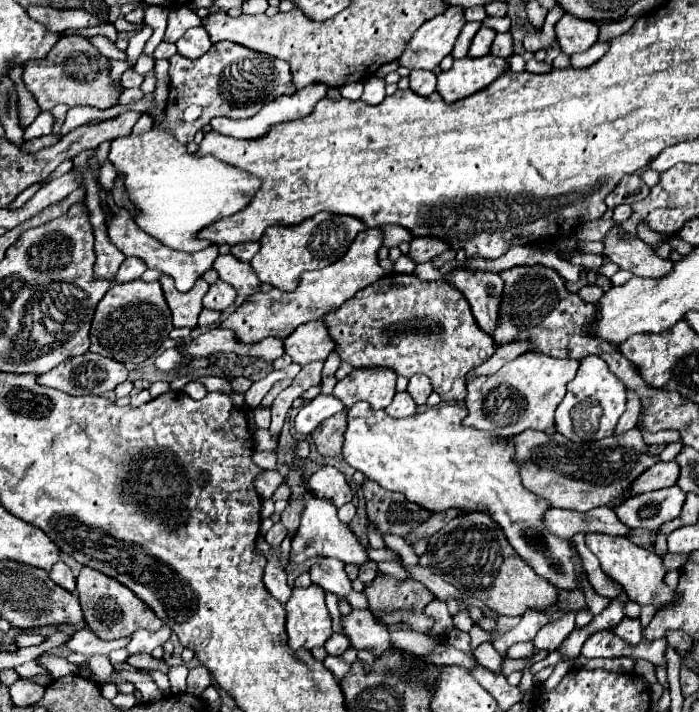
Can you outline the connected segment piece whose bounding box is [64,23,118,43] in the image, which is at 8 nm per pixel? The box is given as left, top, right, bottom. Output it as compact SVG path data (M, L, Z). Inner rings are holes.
M104 23L104 25L98 25L98 27L90 27L90 29L80 29L80 31L76 31L76 29L68 29L68 31L64 31L64 33L80 33L80 35L84 35L84 37L92 37L92 35L104 35L104 37L108 37L112 43L116 43L116 39L118 39L118 31L114 29L114 25L112 23Z

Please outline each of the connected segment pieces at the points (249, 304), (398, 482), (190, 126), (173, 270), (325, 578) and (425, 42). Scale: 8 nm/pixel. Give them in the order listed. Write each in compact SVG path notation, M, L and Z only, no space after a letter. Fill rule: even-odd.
M380 227L360 231L358 237L354 239L352 247L348 249L348 253L340 261L328 265L328 269L304 273L304 277L300 279L300 285L294 291L272 289L270 293L260 291L260 293L248 297L222 323L222 327L232 329L236 333L236 337L244 343L258 343L264 337L286 339L298 325L304 325L308 321L316 321L322 315L336 311L342 303L352 299L356 295L356 291L368 287L368 285L376 283L380 277L384 277L384 269L378 267L378 249L382 247L382 237L384 235L382 235Z
M358 401L358 403L354 403L354 405L346 411L346 415L348 415L348 427L346 427L346 433L344 433L344 441L346 441L346 443L342 445L342 455L344 455L344 461L346 461L350 467L354 467L356 471L362 471L368 479L380 483L380 485L382 485L384 489L388 489L388 491L400 491L400 493L404 493L404 495L408 497L408 501L418 503L418 505L424 505L424 507L430 509L430 511L446 511L446 509L450 509L450 507L458 507L458 509L466 509L466 511L488 511L488 513L492 513L492 519L496 519L496 523L502 527L502 531L506 533L510 545L516 549L516 553L518 553L522 559L526 559L526 561L536 569L538 575L546 577L546 579L548 579L552 585L556 585L558 589L568 589L568 583L570 583L570 585L576 583L576 587L580 587L578 581L576 581L576 571L580 573L582 563L578 561L578 565L574 567L574 563L572 563L572 551L570 551L570 547L568 547L568 541L560 541L560 539L552 537L552 533L546 533L546 529L544 529L544 525L542 525L542 515L544 515L546 509L550 509L550 505L548 505L548 501L544 501L544 499L538 497L536 493L532 493L532 491L528 491L528 489L522 487L520 475L518 475L518 465L512 461L512 457L514 457L514 447L512 447L512 445L506 445L506 441L504 441L502 437L498 437L498 435L484 433L484 431L478 431L478 429L474 429L474 427L466 427L466 425L462 423L464 417L468 415L466 409L456 407L456 405L444 405L444 407L428 409L428 411L424 411L424 413L416 413L414 417L392 419L392 417L388 417L388 413L386 413L384 409L374 411L366 401Z
M232 41L214 43L208 53L198 59L172 55L170 59L170 97L164 109L164 119L154 121L154 127L172 133L182 145L194 139L196 131L208 125L214 117L246 119L252 117L264 101L294 93L290 67L286 61L246 49Z
M106 159L104 165L100 167L100 177L98 177L98 179L100 179L100 185L108 191L108 207L110 207L112 213L114 213L114 217L106 223L106 225L108 225L108 237L110 237L110 241L112 241L126 257L138 257L138 259L142 259L150 269L158 269L158 271L170 275L170 277L176 281L176 289L178 289L178 291L188 291L188 289L192 289L192 285L196 283L196 279L200 279L208 269L212 269L212 261L218 257L218 247L216 247L216 245L210 245L210 247L206 247L206 249L202 249L202 251L184 253L184 251L174 251L174 249L162 245L162 243L160 243L158 239L154 239L152 235L144 233L144 231L134 223L134 219L130 217L130 213L128 213L126 209L116 207L116 203L112 201L110 189L112 189L112 179L114 179L114 177L116 177L116 169L114 169L114 165Z
M318 559L312 567L310 567L310 577L314 585L320 585L322 589L344 597L350 607L356 609L366 609L366 597L364 593L356 593L352 591L352 585L348 581L348 575L344 571L344 563L336 561L336 559Z
M450 7L446 13L426 21L406 43L404 53L398 57L398 65L408 69L436 69L452 51L464 23L462 7Z

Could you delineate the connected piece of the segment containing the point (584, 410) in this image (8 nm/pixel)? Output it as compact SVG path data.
M588 355L580 359L580 369L566 387L566 397L556 407L556 431L562 433L564 429L562 435L570 441L604 439L608 435L604 431L612 431L626 409L626 385L614 373L610 373L606 361L602 361L598 355Z

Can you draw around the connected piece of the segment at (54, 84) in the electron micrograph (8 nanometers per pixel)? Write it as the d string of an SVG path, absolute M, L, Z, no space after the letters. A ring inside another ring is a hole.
M66 37L60 39L54 47L52 53L48 53L44 59L34 59L24 65L22 81L26 89L34 95L38 107L42 111L50 111L58 103L66 103L68 107L72 105L92 105L92 107L112 107L118 103L118 95L122 89L116 89L110 85L108 77L108 59L96 51L90 41L84 37Z

